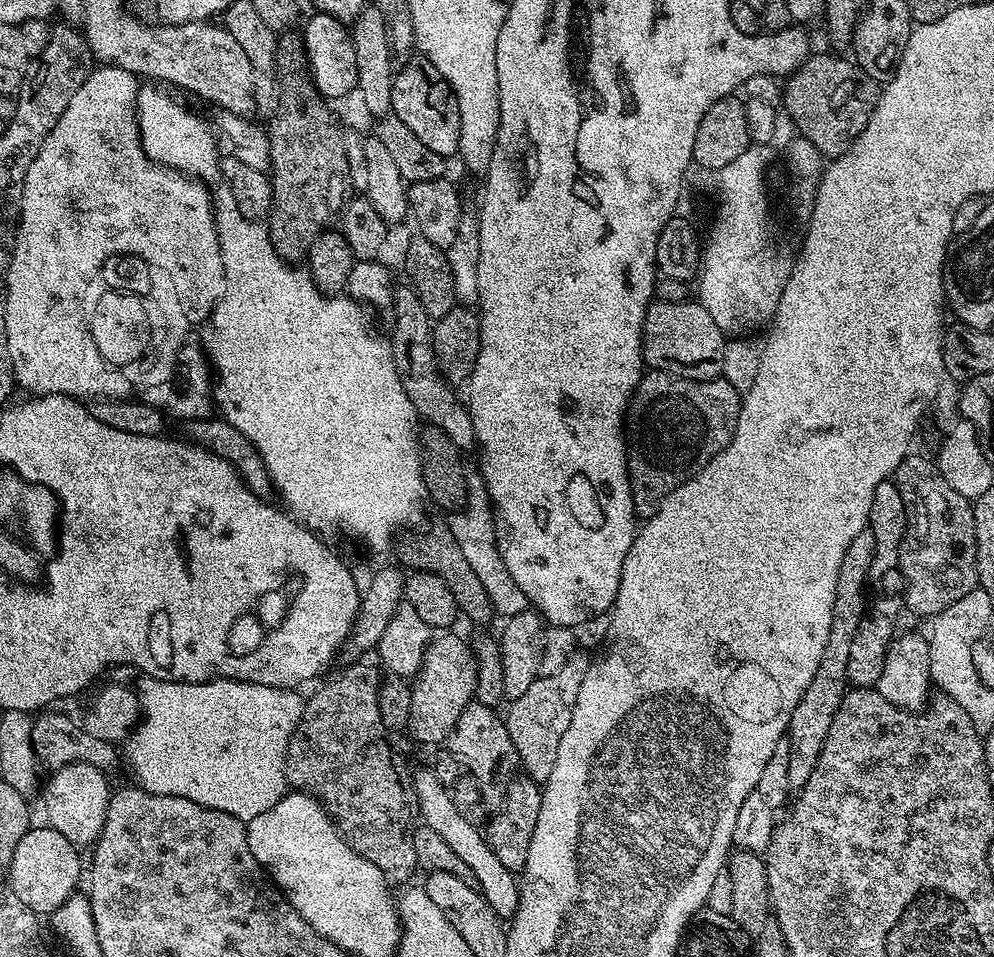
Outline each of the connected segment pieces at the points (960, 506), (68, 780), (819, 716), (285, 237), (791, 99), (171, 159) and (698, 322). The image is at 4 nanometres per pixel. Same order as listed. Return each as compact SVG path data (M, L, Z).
M909 454L905 456L902 463L897 466L894 479L898 486L898 494L902 494L902 502L906 506L906 518L908 525L906 526L906 534L902 538L902 546L900 547L900 576L904 580L902 589L902 604L905 609L908 608L916 616L925 616L931 618L939 614L942 610L946 610L954 602L958 602L958 598L962 598L966 594L970 594L970 590L977 587L978 577L976 575L976 531L974 530L974 514L972 513L973 501L966 499L962 494L958 494L958 490L954 490L954 486L950 486L950 482L946 482L946 478L940 472L940 465L935 459L927 460L924 456L915 456Z
M67 764L51 773L44 788L44 816L47 827L58 830L62 838L77 846L95 845L106 822L106 806L110 795L109 777L94 766Z
M866 527L862 534L858 534L858 538L854 538L854 542L850 542L846 555L842 557L842 566L838 566L830 638L826 642L826 650L822 650L822 662L818 662L818 670L814 678L810 678L810 686L806 686L798 706L794 706L794 714L790 714L786 739L790 754L790 786L793 790L804 788L810 774L814 774L818 754L822 754L826 734L830 734L830 722L834 722L834 714L838 714L838 706L849 687L846 661L850 658L850 642L854 642L854 630L858 630L858 622L862 622L866 611L868 571L873 562L874 534Z
M289 30L276 42L276 113L266 124L270 142L270 179L272 181L272 210L266 220L268 236L276 253L283 260L300 262L305 259L312 243L332 224L341 219L344 205L350 196L350 166L346 163L346 132L340 129L340 120L332 113L333 105L325 100L312 80L308 67L308 52L304 49L303 35Z
M813 53L802 67L785 79L782 106L798 128L797 133L810 141L821 157L833 160L865 128L876 105L879 89L879 83L851 59Z
M141 87L136 98L136 119L140 121L140 140L144 143L144 153L146 153L147 156L149 156L152 160L156 161L157 164L162 164L166 168L174 168L177 172L183 172L201 182L213 182L212 180L218 179L220 176L220 160L222 161L222 153L218 147L218 141L216 139L216 133L214 131L213 125L209 123L209 121L207 124L207 122L204 121L198 113L191 112L191 110L188 109L186 105L179 104L179 102L176 101L174 97L167 96L167 94L164 92L159 92L159 90L164 91L159 87L148 87L152 88Z
M695 299L682 302L656 300L649 304L644 313L644 337L640 339L644 351L644 362L649 369L658 372L669 372L687 380L715 380L724 370L724 345L726 334L714 324L713 318Z

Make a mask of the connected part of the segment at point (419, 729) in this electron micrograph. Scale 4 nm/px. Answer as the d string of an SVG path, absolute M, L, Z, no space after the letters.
M440 634L429 643L424 653L424 662L416 673L412 684L412 698L408 703L407 731L420 744L443 745L456 728L458 718L466 706L473 703L476 695L478 666L476 654L471 643L460 636Z

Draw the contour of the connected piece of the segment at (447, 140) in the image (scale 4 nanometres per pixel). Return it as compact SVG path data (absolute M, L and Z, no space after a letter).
M413 54L395 69L392 78L392 111L406 127L417 136L434 154L452 158L460 150L460 111L452 88L434 70L434 62L425 56Z

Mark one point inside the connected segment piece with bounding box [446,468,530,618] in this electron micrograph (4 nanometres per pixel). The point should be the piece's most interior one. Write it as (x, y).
(474, 529)

